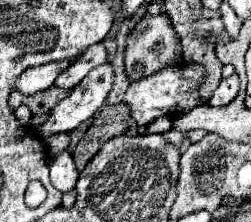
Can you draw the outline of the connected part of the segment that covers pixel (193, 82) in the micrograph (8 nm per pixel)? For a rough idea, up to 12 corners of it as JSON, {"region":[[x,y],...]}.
{"region":[[170,66],[132,82],[124,94],[130,116],[190,112],[204,72]]}

